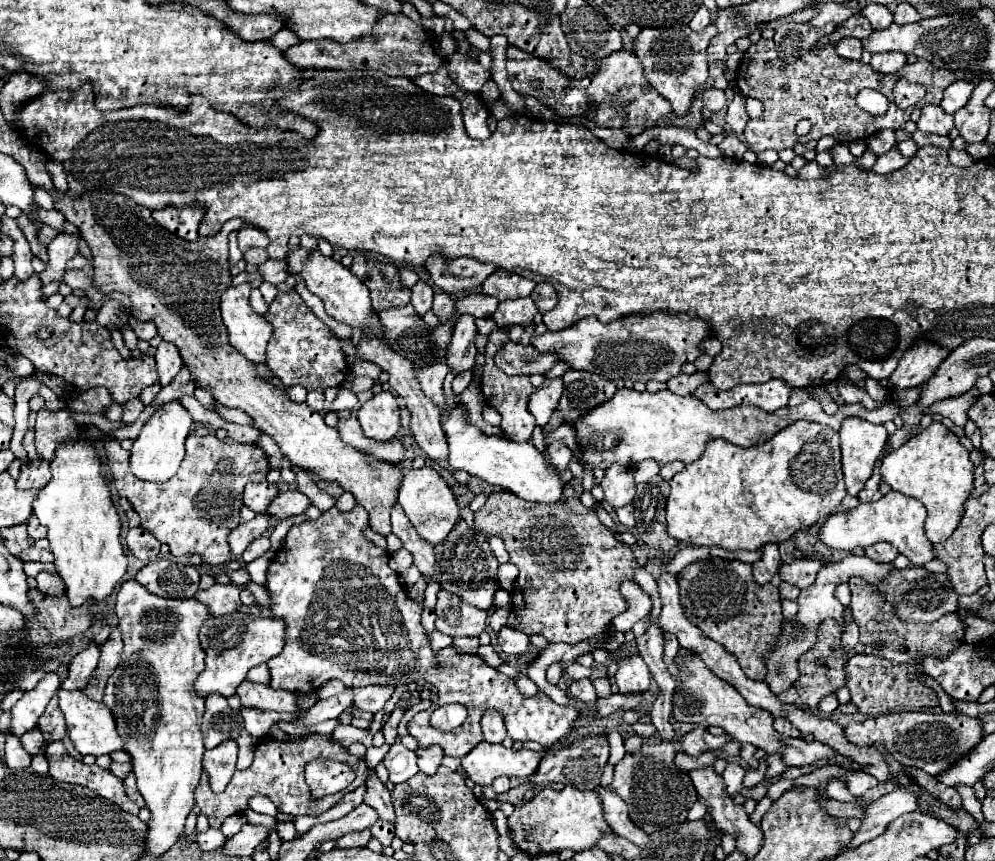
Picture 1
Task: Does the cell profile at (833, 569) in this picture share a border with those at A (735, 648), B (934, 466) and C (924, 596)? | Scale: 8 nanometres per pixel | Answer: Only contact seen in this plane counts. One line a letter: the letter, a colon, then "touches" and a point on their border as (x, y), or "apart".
A: touches (770, 650)
B: apart
C: touches (886, 575)

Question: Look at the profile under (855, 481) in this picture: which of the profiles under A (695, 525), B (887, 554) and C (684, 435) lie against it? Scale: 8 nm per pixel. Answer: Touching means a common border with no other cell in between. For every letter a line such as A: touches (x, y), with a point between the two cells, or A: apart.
A: touches (841, 463)
B: apart
C: touches (842, 422)

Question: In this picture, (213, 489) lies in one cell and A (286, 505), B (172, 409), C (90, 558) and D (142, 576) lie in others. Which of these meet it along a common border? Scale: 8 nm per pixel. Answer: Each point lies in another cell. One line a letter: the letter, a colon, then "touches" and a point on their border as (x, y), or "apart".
A: apart
B: touches (167, 479)
C: touches (88, 438)
D: touches (176, 557)

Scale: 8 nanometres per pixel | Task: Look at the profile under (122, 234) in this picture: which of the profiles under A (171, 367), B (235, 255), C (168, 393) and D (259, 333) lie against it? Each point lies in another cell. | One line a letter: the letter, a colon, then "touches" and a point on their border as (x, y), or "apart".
A: touches (177, 348)
B: touches (227, 246)
C: touches (192, 374)
D: touches (226, 329)

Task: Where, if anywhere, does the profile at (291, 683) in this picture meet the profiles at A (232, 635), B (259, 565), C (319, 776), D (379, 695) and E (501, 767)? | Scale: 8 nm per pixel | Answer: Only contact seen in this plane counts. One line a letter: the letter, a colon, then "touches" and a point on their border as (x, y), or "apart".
A: touches (283, 637)
B: touches (268, 568)
C: apart
D: touches (376, 684)
E: touches (471, 749)

